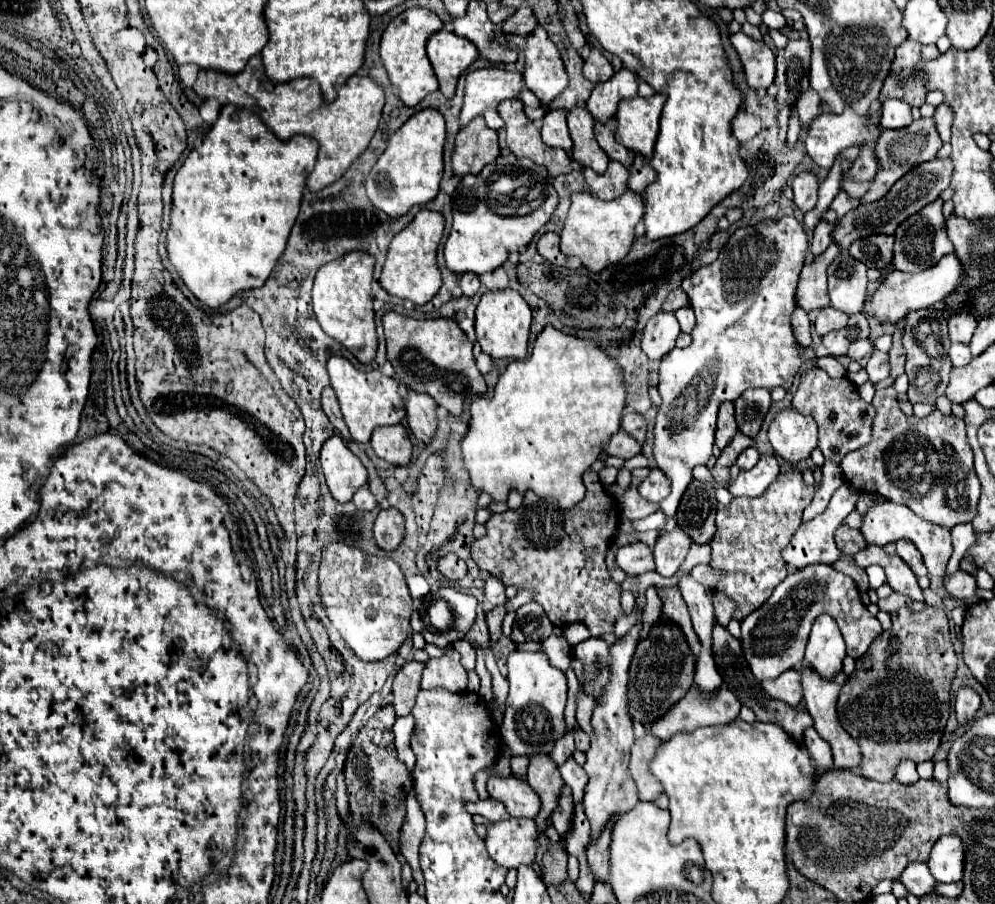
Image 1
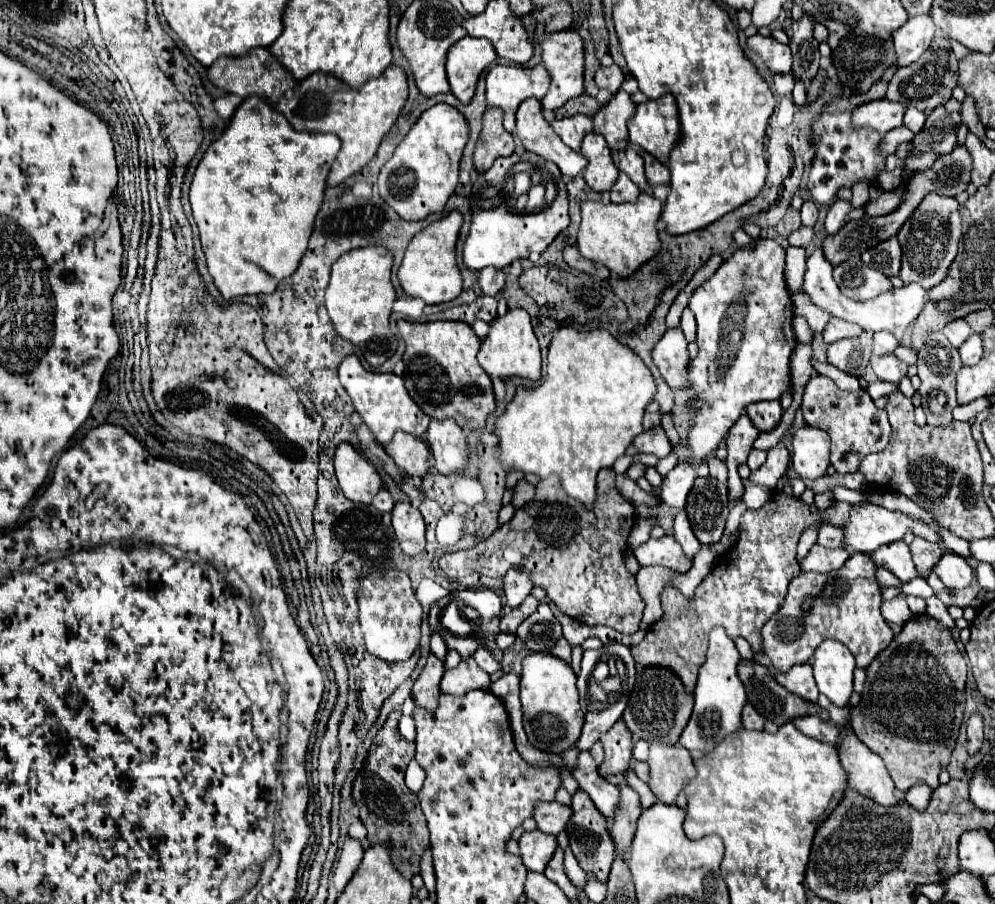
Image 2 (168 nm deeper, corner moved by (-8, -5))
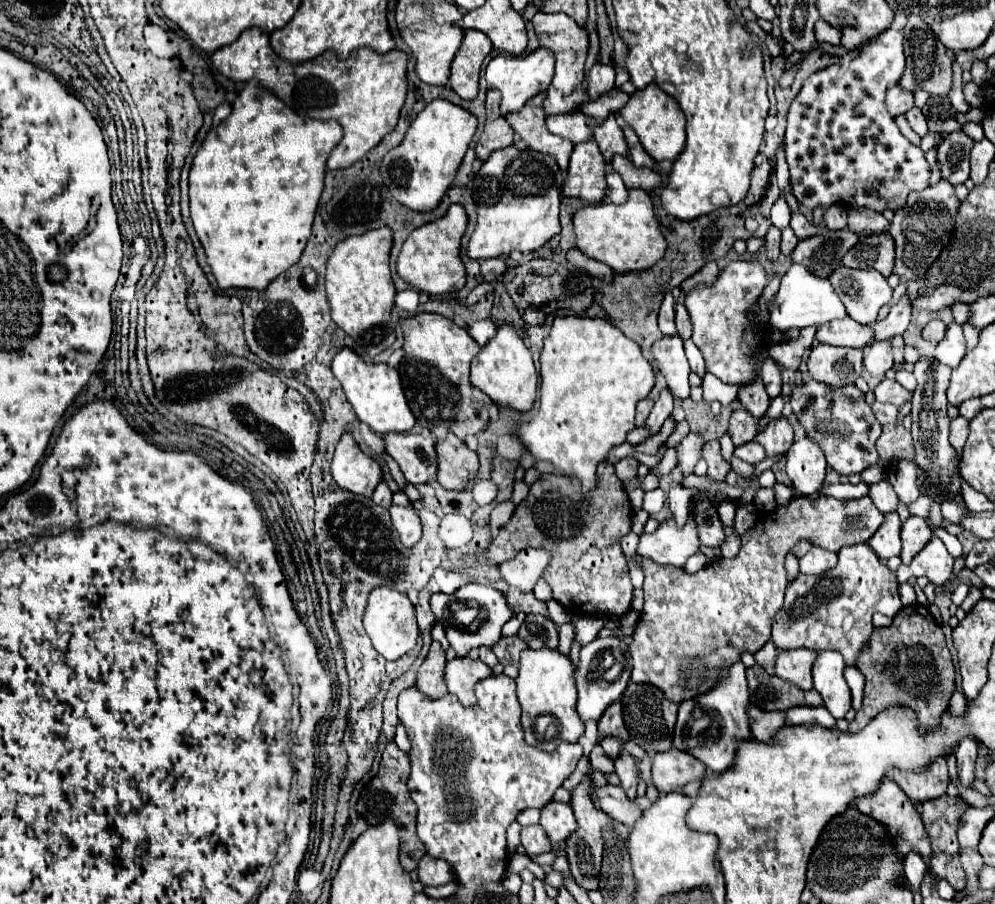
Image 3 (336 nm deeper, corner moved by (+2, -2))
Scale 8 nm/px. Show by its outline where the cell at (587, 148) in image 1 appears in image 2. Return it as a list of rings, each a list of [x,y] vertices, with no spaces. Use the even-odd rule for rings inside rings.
[[[595,132],[585,134],[583,144],[581,144],[581,154],[589,162],[583,172],[585,182],[597,192],[609,190],[615,184],[619,170],[615,168],[615,164],[611,160],[611,150],[609,150],[605,138]]]

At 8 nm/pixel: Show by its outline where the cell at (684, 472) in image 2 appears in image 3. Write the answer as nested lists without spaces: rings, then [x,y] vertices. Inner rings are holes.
[[[691,431],[689,437],[685,437],[679,445],[677,445],[677,455],[679,455],[679,469],[683,471],[683,475],[689,475],[693,471],[693,467],[697,465],[697,461],[701,459],[701,449],[703,449],[705,441],[701,437],[699,431]]]

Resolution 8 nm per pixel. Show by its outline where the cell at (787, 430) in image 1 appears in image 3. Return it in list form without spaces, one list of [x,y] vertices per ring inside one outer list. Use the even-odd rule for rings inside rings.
[[[803,437],[791,445],[791,449],[785,453],[785,459],[793,491],[805,497],[819,493],[827,467],[821,447],[813,439]]]

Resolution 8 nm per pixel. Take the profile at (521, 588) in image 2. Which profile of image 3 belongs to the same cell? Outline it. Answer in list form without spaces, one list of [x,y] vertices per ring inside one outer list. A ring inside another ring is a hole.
[[[525,549],[517,553],[511,561],[501,563],[499,569],[507,585],[519,587],[521,591],[533,591],[549,561],[551,553],[547,549]]]

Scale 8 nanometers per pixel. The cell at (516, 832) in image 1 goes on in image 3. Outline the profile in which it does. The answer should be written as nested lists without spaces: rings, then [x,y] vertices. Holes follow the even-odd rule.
[[[529,825],[521,831],[521,845],[525,847],[527,855],[539,855],[551,851],[551,841],[541,825]]]

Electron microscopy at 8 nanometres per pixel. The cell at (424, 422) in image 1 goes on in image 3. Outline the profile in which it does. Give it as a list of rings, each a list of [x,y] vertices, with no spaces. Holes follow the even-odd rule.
[[[453,433],[437,443],[439,473],[437,481],[449,491],[463,491],[467,483],[477,475],[479,459],[477,453],[467,449],[467,445]]]

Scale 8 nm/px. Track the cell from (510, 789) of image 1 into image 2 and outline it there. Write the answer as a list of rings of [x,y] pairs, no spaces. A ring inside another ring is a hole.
[[[537,802],[533,810],[533,818],[537,822],[537,828],[543,830],[545,834],[557,836],[561,830],[565,830],[569,818],[571,818],[571,808],[563,806],[559,802]]]

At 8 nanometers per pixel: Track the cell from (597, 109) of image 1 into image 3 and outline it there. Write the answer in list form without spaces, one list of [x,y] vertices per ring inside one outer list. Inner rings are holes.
[[[609,115],[609,117],[597,127],[595,133],[593,133],[593,137],[595,137],[595,141],[597,141],[597,145],[599,145],[599,149],[601,149],[601,153],[603,153],[603,157],[605,157],[607,163],[609,163],[615,155],[627,157],[629,149],[627,149],[627,143],[625,143],[625,139],[623,139],[623,131],[621,131],[621,127],[619,127],[617,121],[615,121],[615,115]]]

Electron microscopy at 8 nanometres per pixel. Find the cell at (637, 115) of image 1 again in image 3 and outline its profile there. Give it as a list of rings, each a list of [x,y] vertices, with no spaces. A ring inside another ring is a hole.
[[[651,83],[649,87],[635,91],[625,107],[619,111],[623,121],[633,127],[637,133],[641,145],[645,151],[657,161],[675,161],[683,147],[685,147],[685,115],[679,111],[679,103],[675,103],[675,97],[667,95],[663,89],[659,89],[657,83]]]

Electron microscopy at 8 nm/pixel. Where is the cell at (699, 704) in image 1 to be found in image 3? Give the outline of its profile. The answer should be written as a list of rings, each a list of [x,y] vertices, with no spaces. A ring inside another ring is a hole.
[[[749,707],[747,715],[751,719],[753,737],[763,743],[773,743],[775,733],[785,725],[785,711],[763,711],[759,707]]]

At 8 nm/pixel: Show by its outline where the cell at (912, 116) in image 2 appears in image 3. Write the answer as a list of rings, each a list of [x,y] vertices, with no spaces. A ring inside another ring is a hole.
[[[913,107],[913,109],[911,109],[911,111],[907,111],[905,115],[907,115],[907,121],[909,121],[911,129],[913,129],[919,137],[925,137],[925,135],[929,133],[927,119],[923,117],[923,113],[921,113],[921,109],[919,109],[919,107]]]

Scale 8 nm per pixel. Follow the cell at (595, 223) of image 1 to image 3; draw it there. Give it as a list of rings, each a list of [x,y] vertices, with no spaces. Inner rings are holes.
[[[629,189],[629,199],[621,205],[601,201],[597,205],[583,207],[575,213],[573,223],[577,249],[587,257],[609,265],[611,269],[615,269],[615,273],[645,271],[647,267],[653,267],[667,249],[659,221],[655,219],[651,197],[643,189]]]

